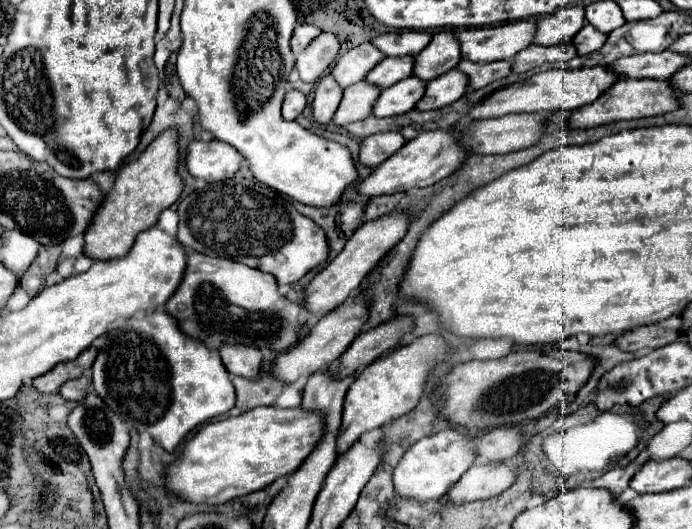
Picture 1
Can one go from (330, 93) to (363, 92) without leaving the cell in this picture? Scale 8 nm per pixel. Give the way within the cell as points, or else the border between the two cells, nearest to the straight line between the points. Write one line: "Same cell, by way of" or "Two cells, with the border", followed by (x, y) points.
Two cells, with the border (332, 121), (332, 118), (334, 117), (334, 114), (336, 113), (336, 110), (338, 109), (340, 102), (342, 101), (343, 89)

